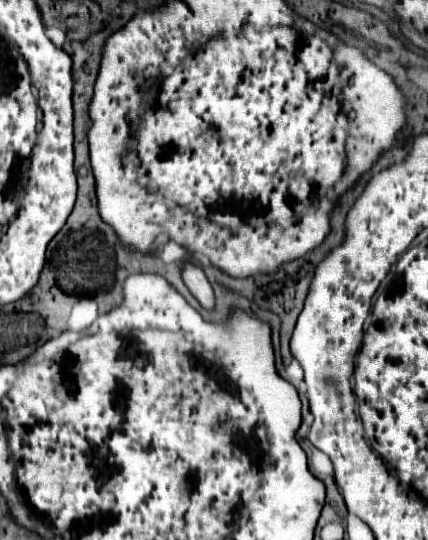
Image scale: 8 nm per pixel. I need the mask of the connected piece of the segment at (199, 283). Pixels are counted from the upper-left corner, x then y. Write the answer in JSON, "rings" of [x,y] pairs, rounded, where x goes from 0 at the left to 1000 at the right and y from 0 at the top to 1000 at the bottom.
{"rings":[[[428,485],[428,496],[423,496],[423,515],[432,522],[432,530],[442,533],[442,541],[470,559],[474,570],[498,570],[498,533],[479,511],[479,504],[451,489],[451,485]]]}

